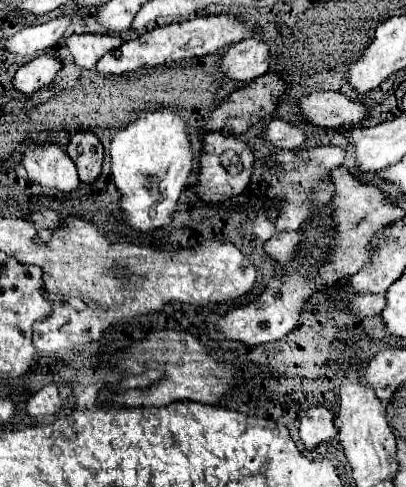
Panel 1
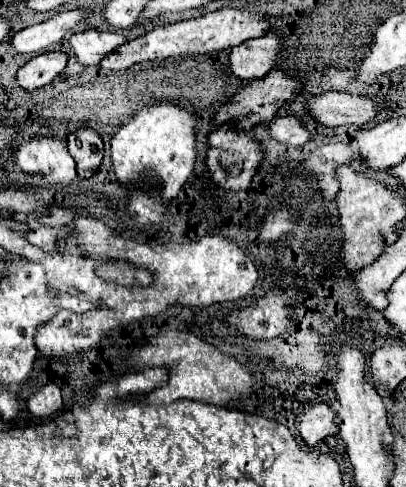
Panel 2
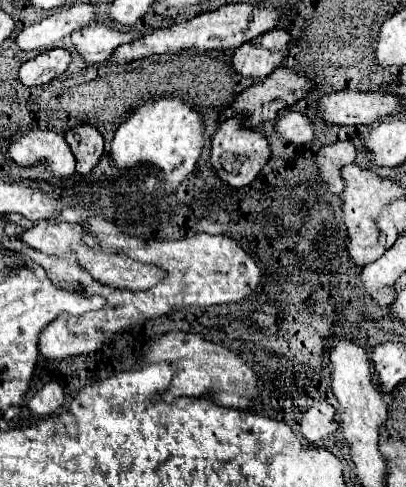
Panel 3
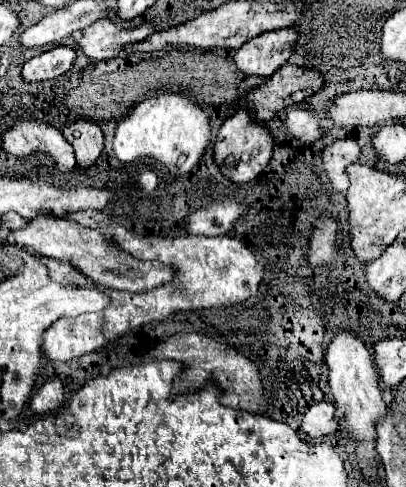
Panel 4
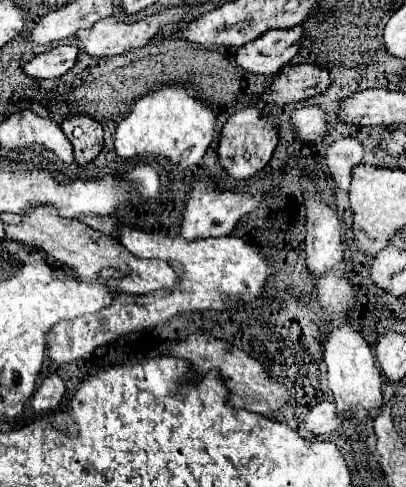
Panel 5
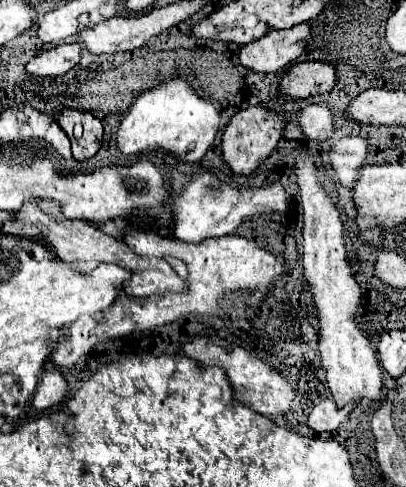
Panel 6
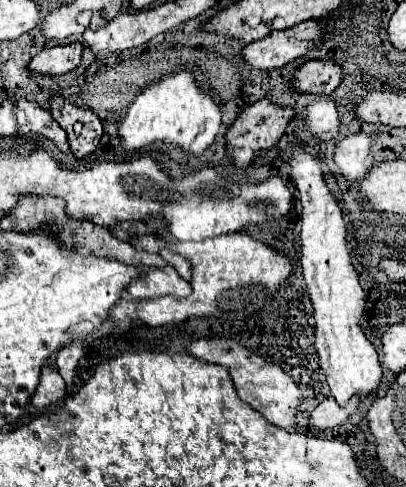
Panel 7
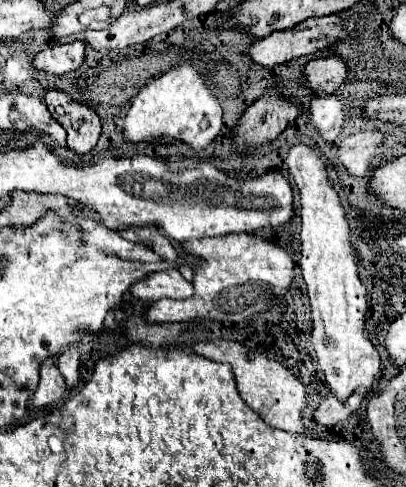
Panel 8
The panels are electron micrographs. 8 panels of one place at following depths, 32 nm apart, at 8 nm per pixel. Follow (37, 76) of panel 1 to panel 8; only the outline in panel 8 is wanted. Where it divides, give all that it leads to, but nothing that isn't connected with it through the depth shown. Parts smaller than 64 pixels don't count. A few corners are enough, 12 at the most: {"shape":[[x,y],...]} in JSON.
{"shape":[[84,42],[54,44],[36,54],[34,66],[68,74],[84,62]]}

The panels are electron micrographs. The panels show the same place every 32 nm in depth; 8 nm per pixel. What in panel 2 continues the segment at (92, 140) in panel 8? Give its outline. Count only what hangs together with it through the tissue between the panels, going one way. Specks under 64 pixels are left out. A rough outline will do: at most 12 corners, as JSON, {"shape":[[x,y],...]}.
{"shape":[[94,128],[66,138],[80,178],[102,162],[104,144]]}

